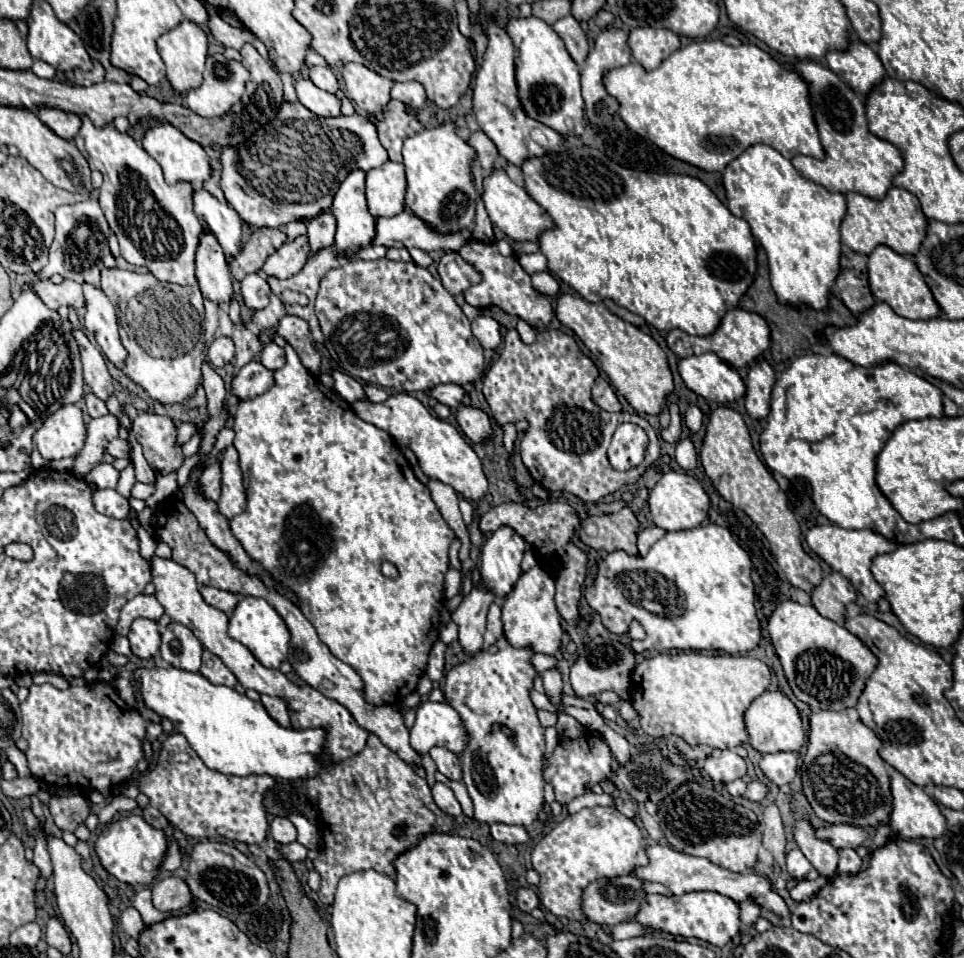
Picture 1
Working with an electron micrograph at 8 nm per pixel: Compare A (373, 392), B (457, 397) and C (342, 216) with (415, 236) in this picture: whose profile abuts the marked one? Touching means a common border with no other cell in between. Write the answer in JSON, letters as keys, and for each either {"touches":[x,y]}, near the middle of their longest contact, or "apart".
{"A":"apart","B":"apart","C":{"touches":[374,231]}}

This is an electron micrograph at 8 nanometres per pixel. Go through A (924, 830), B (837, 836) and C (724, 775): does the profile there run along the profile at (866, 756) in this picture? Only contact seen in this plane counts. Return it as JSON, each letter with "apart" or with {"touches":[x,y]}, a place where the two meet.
{"A":{"touches":[890,794]},"B":{"touches":[848,823]},"C":"apart"}

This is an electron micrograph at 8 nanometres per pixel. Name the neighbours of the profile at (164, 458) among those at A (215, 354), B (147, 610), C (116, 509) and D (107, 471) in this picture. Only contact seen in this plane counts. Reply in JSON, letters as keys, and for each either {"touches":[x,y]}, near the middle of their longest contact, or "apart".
{"A":"apart","B":"apart","C":"apart","D":"apart"}

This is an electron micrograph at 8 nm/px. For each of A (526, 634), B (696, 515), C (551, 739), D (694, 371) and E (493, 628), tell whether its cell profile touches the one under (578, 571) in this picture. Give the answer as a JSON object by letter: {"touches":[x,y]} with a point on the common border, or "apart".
{"A":{"touches":[555,587]},"B":"apart","C":"apart","D":"apart","E":"apart"}

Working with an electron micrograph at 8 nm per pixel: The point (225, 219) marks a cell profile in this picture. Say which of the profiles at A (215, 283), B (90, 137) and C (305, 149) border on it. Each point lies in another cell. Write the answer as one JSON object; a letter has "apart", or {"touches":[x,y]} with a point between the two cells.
{"A":{"touches":[217,240]},"B":{"touches":[193,208]},"C":{"touches":[234,209]}}

